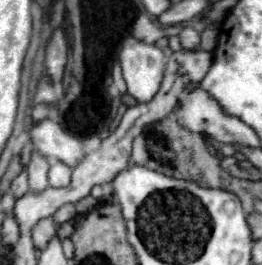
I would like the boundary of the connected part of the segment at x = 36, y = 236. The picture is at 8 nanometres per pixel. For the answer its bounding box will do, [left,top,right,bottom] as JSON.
[32,217,58,249]

